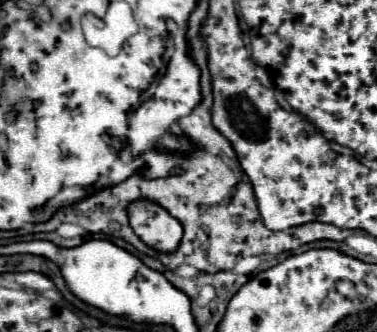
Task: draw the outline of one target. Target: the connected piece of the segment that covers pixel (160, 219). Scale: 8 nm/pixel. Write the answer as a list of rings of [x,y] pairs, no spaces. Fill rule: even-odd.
[[[135,200],[127,206],[127,216],[133,232],[159,252],[173,252],[183,236],[179,220],[151,200]]]

